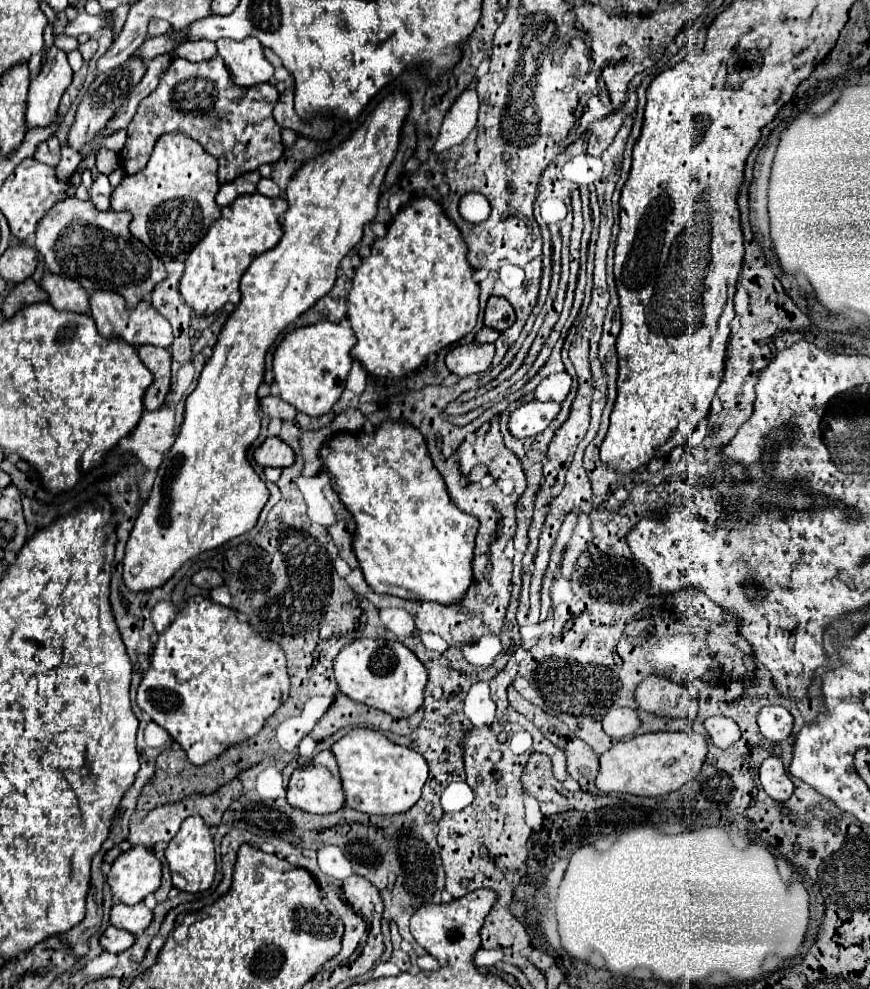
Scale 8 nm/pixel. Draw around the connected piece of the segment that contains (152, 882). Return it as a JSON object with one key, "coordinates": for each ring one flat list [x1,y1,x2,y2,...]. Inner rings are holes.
{"coordinates":[[134,846,114,860,106,882,116,902,132,906,160,886,160,876,162,866,152,850]]}

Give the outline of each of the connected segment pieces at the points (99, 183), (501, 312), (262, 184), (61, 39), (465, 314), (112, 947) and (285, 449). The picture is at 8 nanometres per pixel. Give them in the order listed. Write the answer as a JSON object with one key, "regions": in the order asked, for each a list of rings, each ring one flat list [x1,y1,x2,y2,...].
{"regions":[[[96,172,92,188,90,188,90,200,94,202,94,206,98,210,108,210,110,208,110,194,112,194,112,186,108,182,108,176]],[[490,296,486,304,486,314,484,314,484,324,488,328,494,328,498,332,504,332,508,326,514,322,514,308,506,298,500,296]],[[260,178,258,192,264,194,264,196,270,196,270,198,278,198,280,196,280,188,270,178]],[[60,35,54,39,54,45,68,54,68,52,78,48,79,43,75,38]],[[414,198,398,210,388,224,388,232,376,238,372,252,356,268,352,288,348,292,348,318,356,334,352,358,356,358,370,374,380,378,402,378,426,362,428,354,458,342,466,336,478,316,480,286,472,278,468,264,468,246,458,226,446,216,440,202,432,198]],[[108,926,104,930,104,934,100,936,100,946,106,950,106,952,112,952,112,954,118,954,118,952,124,952,132,946,134,942,134,936,124,932,124,930,116,930,112,926]],[[278,436,266,438,256,450,254,450,254,460,260,466,274,466,274,468,284,468,294,464,294,452,292,448,282,442]]]}

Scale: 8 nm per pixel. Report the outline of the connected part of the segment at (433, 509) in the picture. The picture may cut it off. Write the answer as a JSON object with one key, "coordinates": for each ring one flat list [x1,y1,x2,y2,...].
{"coordinates":[[382,422,372,434,336,432,318,450,322,466,332,478,342,504,356,520,352,550,360,562,368,586,378,594,408,600,434,600,442,604,458,602,472,584,472,556,478,520,454,506,446,494,440,472,428,458,424,436,408,422]]}

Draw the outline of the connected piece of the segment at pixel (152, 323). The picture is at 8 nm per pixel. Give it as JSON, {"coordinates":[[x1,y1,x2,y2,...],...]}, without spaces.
{"coordinates":[[96,290,90,296,90,312,92,312,92,318,96,320,98,332,102,336,120,336,120,338,128,340,128,344,132,344,136,348,142,346,142,344,168,348,172,344,170,322,146,300,142,300,136,308,128,308,120,294,110,292,110,290]]}

